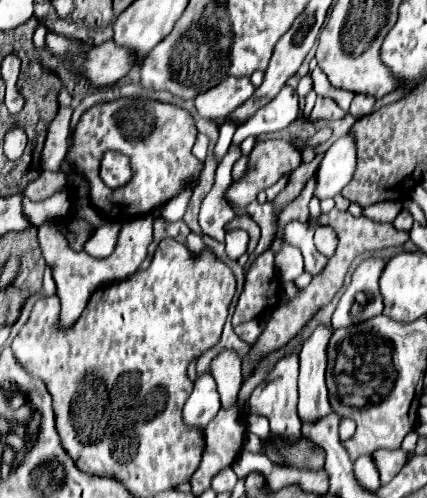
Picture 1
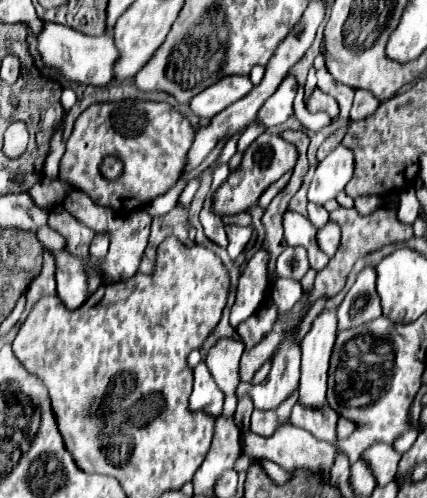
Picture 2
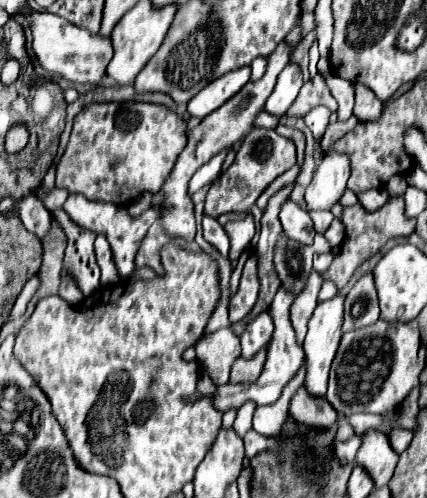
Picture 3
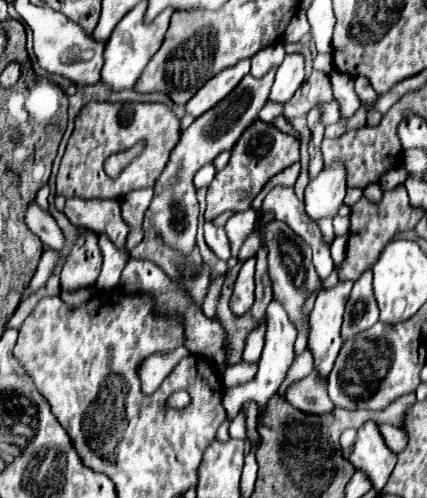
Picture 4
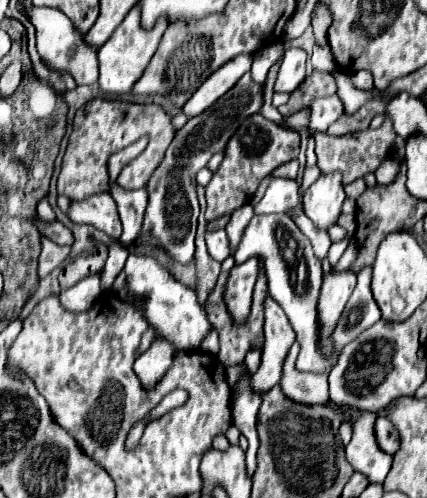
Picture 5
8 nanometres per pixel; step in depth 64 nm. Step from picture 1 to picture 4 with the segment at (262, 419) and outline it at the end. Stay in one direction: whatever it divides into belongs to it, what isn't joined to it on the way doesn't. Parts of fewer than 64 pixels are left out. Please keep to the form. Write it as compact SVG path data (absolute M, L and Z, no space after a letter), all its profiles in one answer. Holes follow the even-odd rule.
M304 350L300 356L296 356L296 360L292 362L292 366L290 366L290 370L288 370L288 374L286 374L286 384L280 388L280 392L284 394L284 388L288 386L288 384L292 384L294 380L298 380L298 378L304 378L304 376L308 376L310 372L314 370L314 358L312 358L312 352L310 350Z

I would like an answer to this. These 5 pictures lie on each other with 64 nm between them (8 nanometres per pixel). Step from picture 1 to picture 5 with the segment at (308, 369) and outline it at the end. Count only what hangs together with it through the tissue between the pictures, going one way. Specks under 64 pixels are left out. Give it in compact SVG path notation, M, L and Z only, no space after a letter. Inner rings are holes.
M330 270L324 274L322 282L322 292L318 298L318 320L322 326L322 348L328 352L330 350L330 332L336 326L336 320L340 318L352 290L356 286L356 274L352 270L336 272Z

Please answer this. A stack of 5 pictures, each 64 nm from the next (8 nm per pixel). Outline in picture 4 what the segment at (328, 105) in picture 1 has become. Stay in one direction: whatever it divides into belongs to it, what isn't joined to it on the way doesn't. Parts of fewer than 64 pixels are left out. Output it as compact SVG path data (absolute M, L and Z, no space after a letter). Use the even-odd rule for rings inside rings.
M312 72L294 96L284 104L284 118L292 120L298 116L306 116L316 104L332 100L332 84L330 78L322 72Z

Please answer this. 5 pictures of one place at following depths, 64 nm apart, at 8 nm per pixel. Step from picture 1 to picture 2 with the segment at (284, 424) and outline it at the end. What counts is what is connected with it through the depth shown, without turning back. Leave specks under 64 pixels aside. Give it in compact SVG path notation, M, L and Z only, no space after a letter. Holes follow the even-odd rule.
M286 332L284 340L272 354L272 368L264 382L250 384L240 382L236 388L236 398L247 394L254 406L260 410L276 408L284 398L292 394L300 378L300 344L296 344L294 334Z

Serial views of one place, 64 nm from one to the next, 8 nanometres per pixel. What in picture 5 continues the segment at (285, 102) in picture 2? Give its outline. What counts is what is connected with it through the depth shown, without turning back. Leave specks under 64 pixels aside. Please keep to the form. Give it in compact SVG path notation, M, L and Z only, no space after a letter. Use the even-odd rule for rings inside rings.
M288 48L284 52L282 66L276 78L276 92L292 92L296 90L306 78L306 58L308 54L302 48Z

